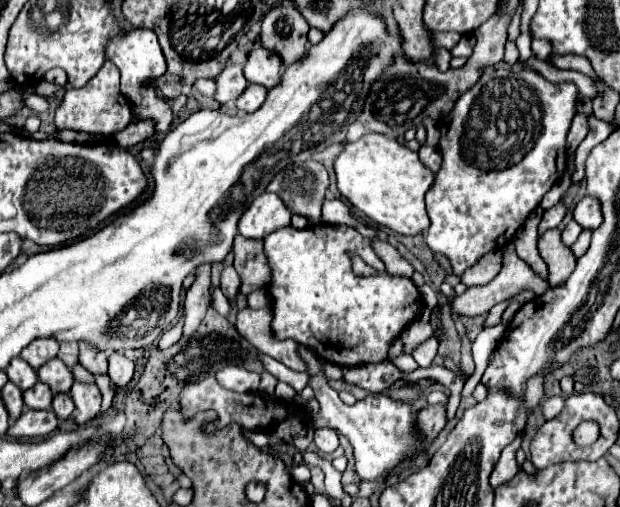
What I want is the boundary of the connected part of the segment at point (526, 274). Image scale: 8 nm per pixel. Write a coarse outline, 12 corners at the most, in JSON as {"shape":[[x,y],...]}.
{"shape":[[504,246],[502,270],[484,286],[470,286],[452,304],[462,316],[490,312],[522,290],[536,296],[548,282]]}

